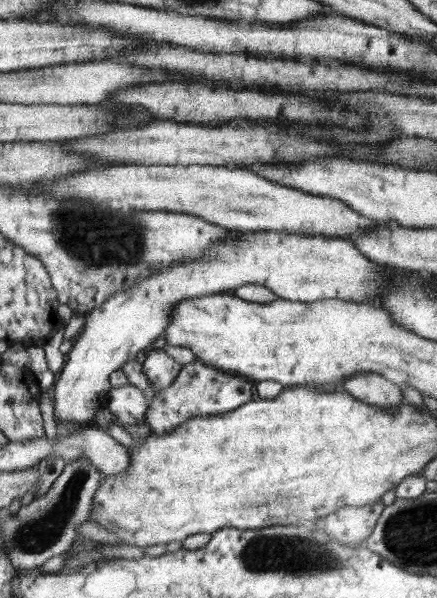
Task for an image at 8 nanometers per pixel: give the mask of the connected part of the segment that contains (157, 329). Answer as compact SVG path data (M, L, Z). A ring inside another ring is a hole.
M231 230L230 237L224 237L218 245L210 247L208 251L204 251L203 255L200 255L197 259L190 259L190 261L184 261L183 263L176 263L176 265L170 265L169 267L162 267L158 271L154 271L150 277L146 277L133 285L128 287L125 291L118 291L112 295L111 299L103 304L99 305L95 310L92 310L89 313L86 313L85 325L80 333L73 340L74 347L66 355L66 361L63 365L62 372L57 375L55 381L53 392L51 392L51 398L54 405L54 418L58 425L66 423L66 425L72 425L72 427L81 427L81 425L87 425L97 409L107 401L107 391L111 389L110 375L114 371L122 369L126 363L130 361L135 361L136 355L139 351L148 351L152 349L154 341L162 334L166 333L167 327L171 323L171 313L175 309L175 304L179 304L185 299L197 299L204 295L216 294L219 292L228 293L233 291L235 288L250 285L259 285L268 287L274 294L278 295L278 298L285 299L288 301L299 301L299 302L317 302L319 300L325 299L341 299L351 302L372 302L374 299L379 299L378 295L383 295L385 292L388 292L393 286L394 281L392 281L392 275L394 274L393 268L384 264L376 263L374 260L367 259L367 256L364 256L361 251L356 247L356 245L345 239L329 239L322 236L309 236L309 235L295 235L294 233L285 233L278 231L238 231Z

